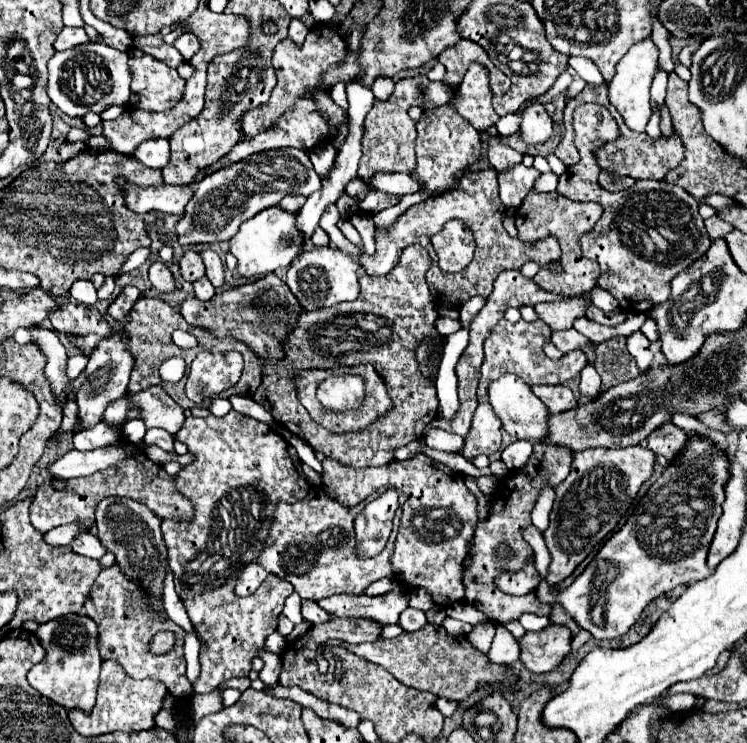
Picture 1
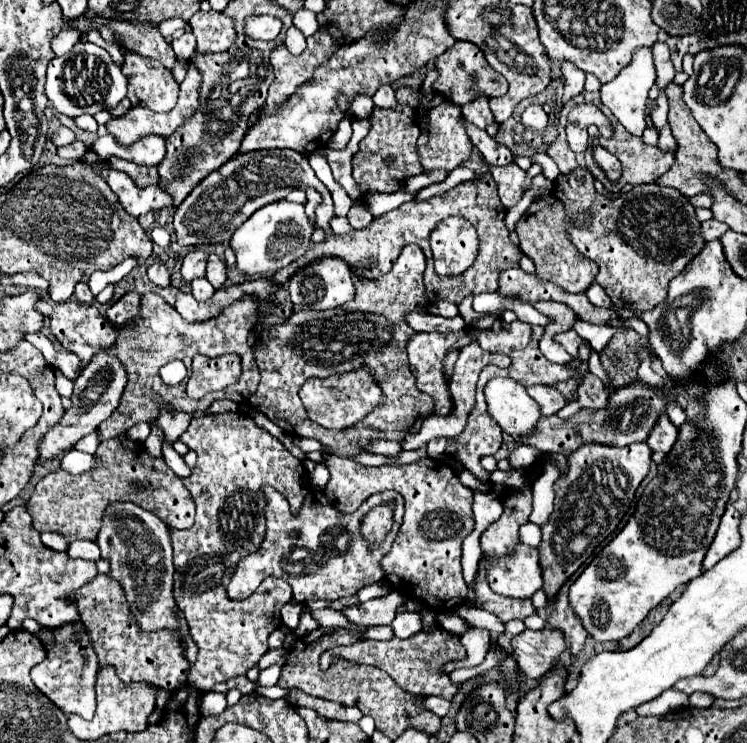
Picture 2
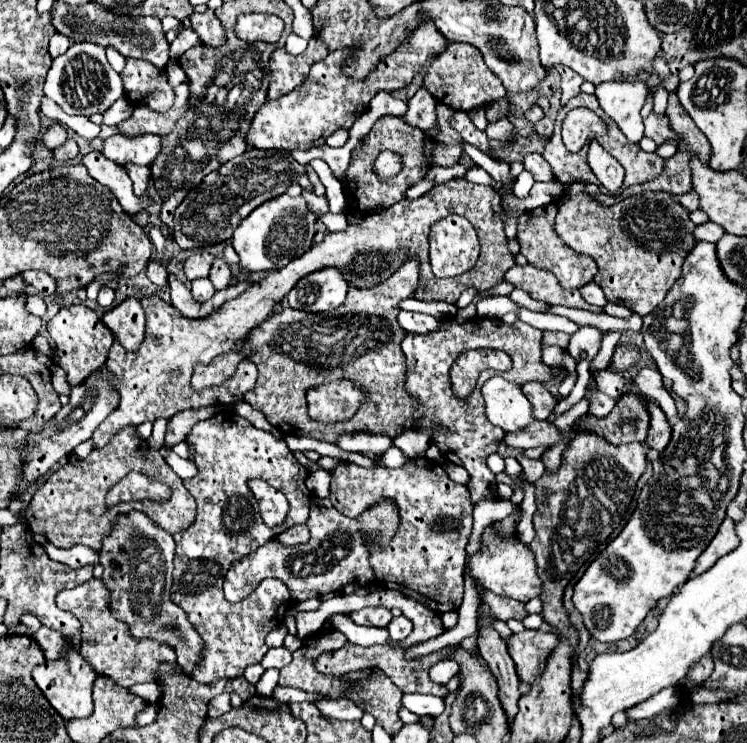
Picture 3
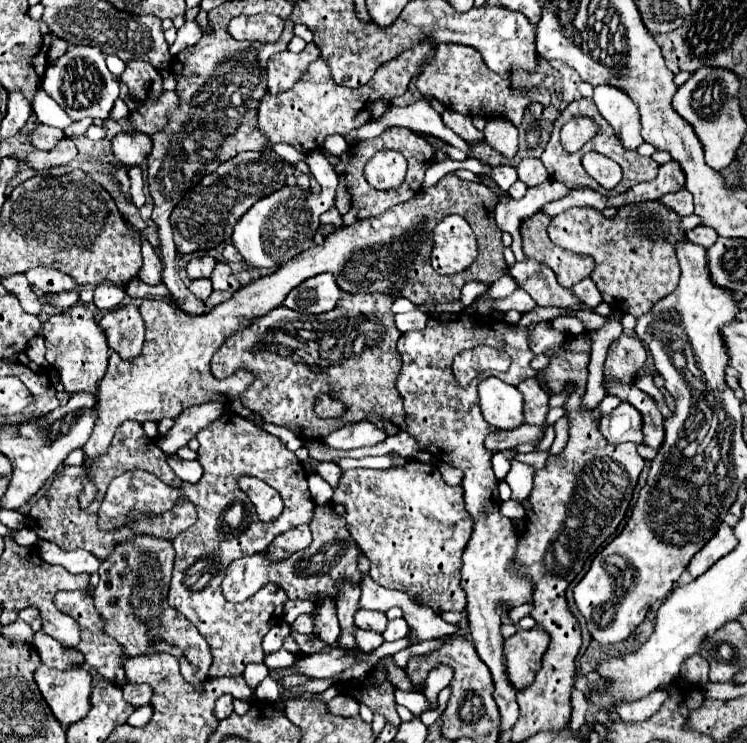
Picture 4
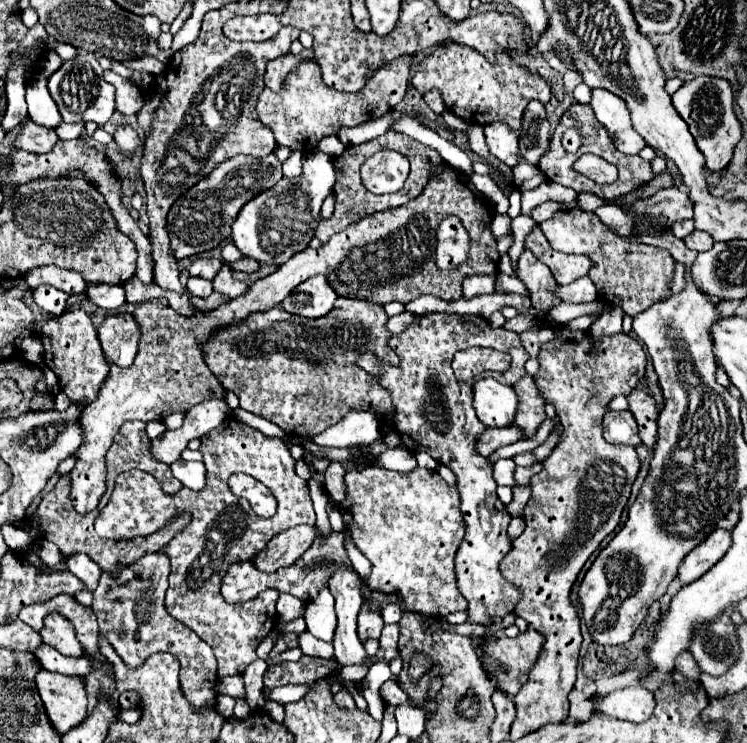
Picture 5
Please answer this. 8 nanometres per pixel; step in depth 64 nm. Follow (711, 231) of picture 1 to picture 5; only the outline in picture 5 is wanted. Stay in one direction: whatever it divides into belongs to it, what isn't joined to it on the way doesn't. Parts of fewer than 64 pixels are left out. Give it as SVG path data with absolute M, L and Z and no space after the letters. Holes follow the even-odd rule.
M694 230L692 234L688 234L688 236L684 238L684 244L686 244L686 248L692 248L694 252L706 252L708 248L712 248L714 240L712 240L706 232Z

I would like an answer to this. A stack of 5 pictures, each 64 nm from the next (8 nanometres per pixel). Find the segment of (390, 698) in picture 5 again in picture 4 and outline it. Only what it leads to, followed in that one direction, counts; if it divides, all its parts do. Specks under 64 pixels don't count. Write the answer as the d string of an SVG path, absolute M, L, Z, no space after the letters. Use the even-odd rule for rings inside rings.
M394 688L394 700L400 706L406 706L412 714L422 714L428 710L428 702L422 692L404 692L400 688Z

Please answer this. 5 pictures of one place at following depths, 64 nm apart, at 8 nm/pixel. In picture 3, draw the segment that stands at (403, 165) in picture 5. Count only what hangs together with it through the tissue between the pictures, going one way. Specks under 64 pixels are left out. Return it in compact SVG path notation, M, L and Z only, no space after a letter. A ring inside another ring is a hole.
M384 150L384 152L380 152L380 156L374 160L372 168L374 168L374 172L376 172L376 176L378 176L380 180L390 180L392 176L396 176L396 174L400 172L402 160L400 160L400 156L396 156L396 152Z

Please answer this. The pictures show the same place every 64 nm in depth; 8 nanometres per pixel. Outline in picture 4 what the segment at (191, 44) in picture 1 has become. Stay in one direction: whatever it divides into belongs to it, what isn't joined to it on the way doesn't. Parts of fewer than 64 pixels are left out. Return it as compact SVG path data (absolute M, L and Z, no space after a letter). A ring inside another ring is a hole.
M196 20L192 22L186 22L180 30L178 30L178 36L176 36L176 42L170 46L170 54L176 56L176 52L182 52L184 48L190 48L192 44L196 44L202 37L200 26L196 24Z

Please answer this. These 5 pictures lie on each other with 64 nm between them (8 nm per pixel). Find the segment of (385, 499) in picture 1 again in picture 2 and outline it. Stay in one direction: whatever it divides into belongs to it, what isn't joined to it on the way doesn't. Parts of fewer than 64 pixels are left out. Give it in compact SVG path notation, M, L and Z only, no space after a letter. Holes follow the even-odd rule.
M382 504L374 508L362 522L362 534L372 544L380 544L386 538L390 528L392 528L392 506L390 504Z

